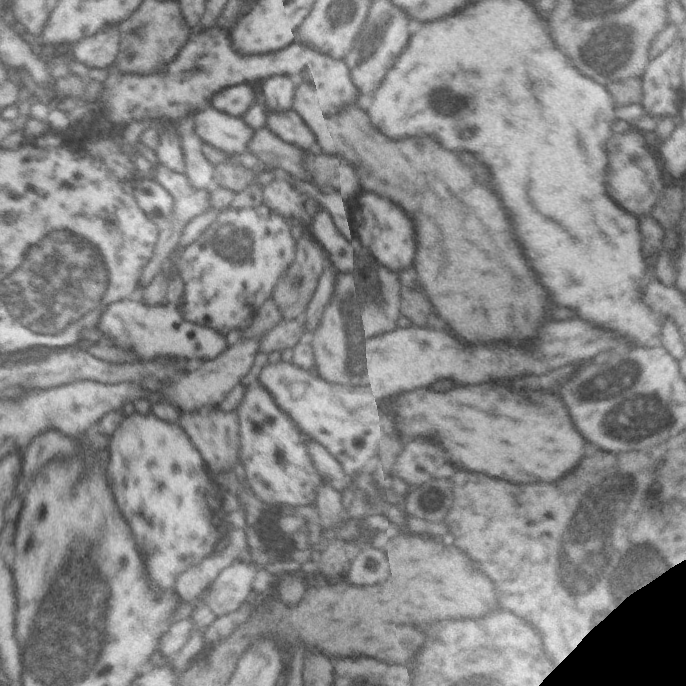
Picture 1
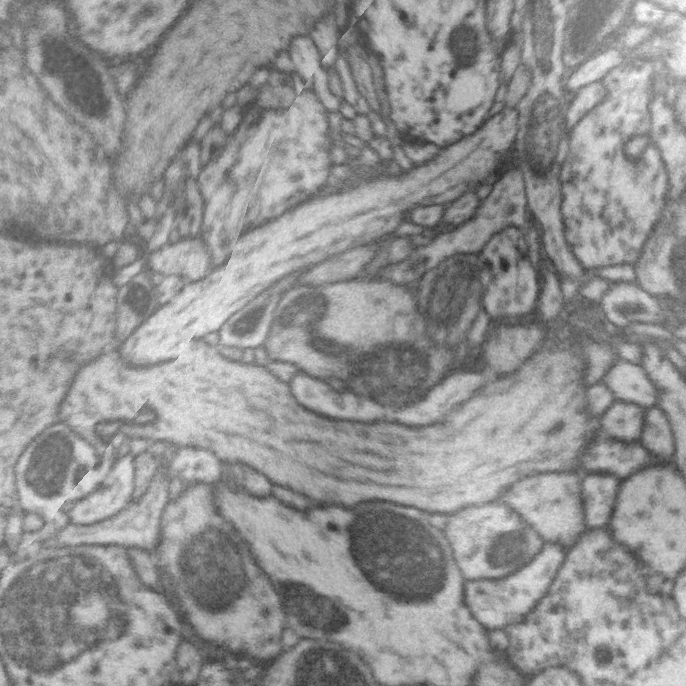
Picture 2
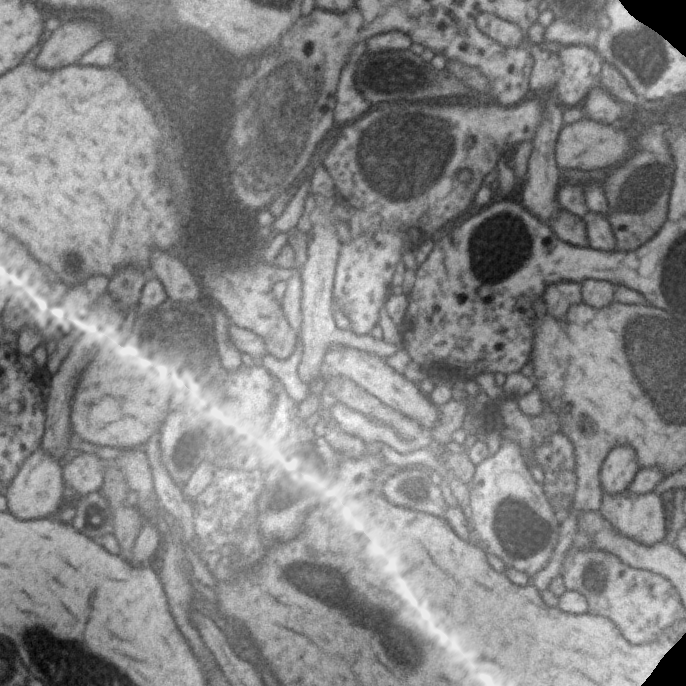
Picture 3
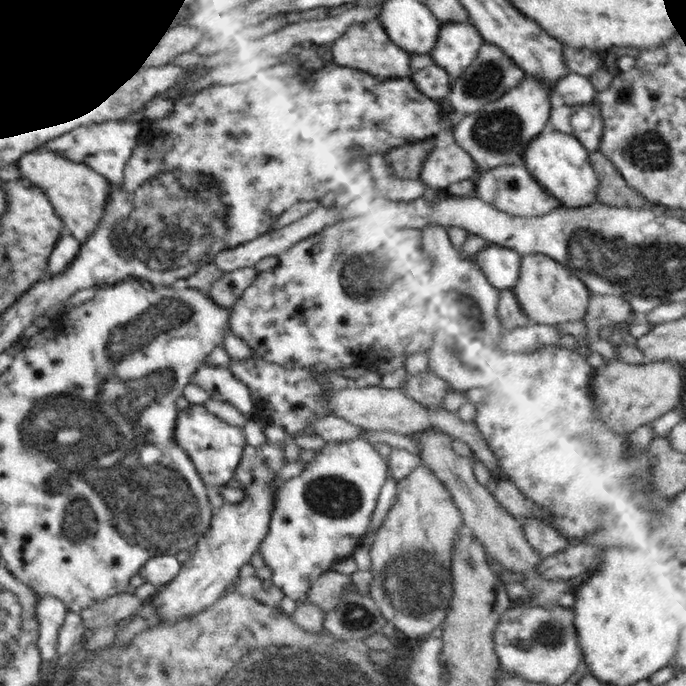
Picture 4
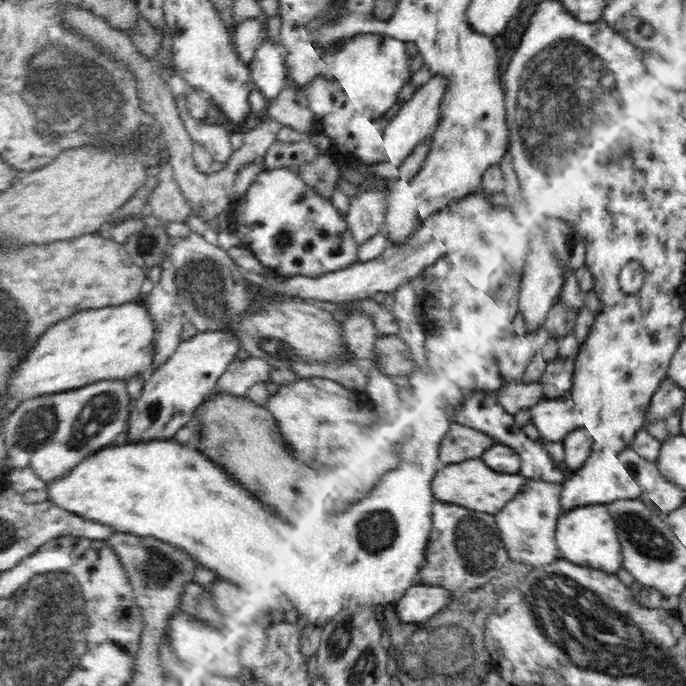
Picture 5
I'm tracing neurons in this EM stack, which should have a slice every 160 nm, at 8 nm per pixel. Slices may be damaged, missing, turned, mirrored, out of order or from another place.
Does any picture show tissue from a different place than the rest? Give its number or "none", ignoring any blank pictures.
3

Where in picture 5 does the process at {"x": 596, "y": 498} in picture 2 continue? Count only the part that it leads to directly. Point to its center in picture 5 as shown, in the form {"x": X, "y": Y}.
{"x": 481, "y": 414}

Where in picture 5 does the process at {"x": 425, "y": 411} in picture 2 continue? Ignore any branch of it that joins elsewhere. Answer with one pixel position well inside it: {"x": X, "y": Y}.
{"x": 516, "y": 397}

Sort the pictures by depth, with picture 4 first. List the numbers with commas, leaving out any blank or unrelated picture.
4, 5, 1, 2

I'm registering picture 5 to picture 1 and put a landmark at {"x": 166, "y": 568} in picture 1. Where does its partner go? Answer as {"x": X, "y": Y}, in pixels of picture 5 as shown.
{"x": 312, "y": 15}

